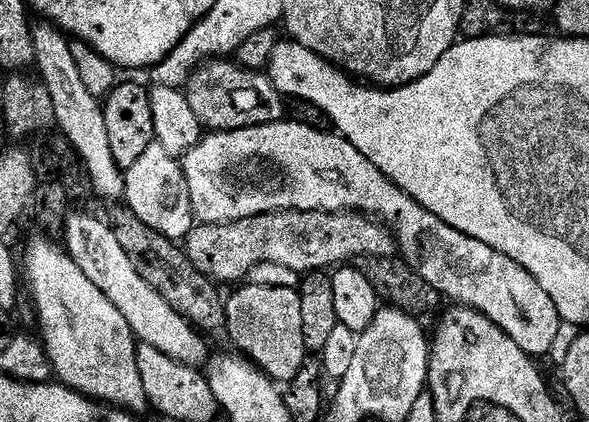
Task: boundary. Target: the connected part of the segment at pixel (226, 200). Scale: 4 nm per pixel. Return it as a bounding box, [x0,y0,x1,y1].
[182,118,562,357]

